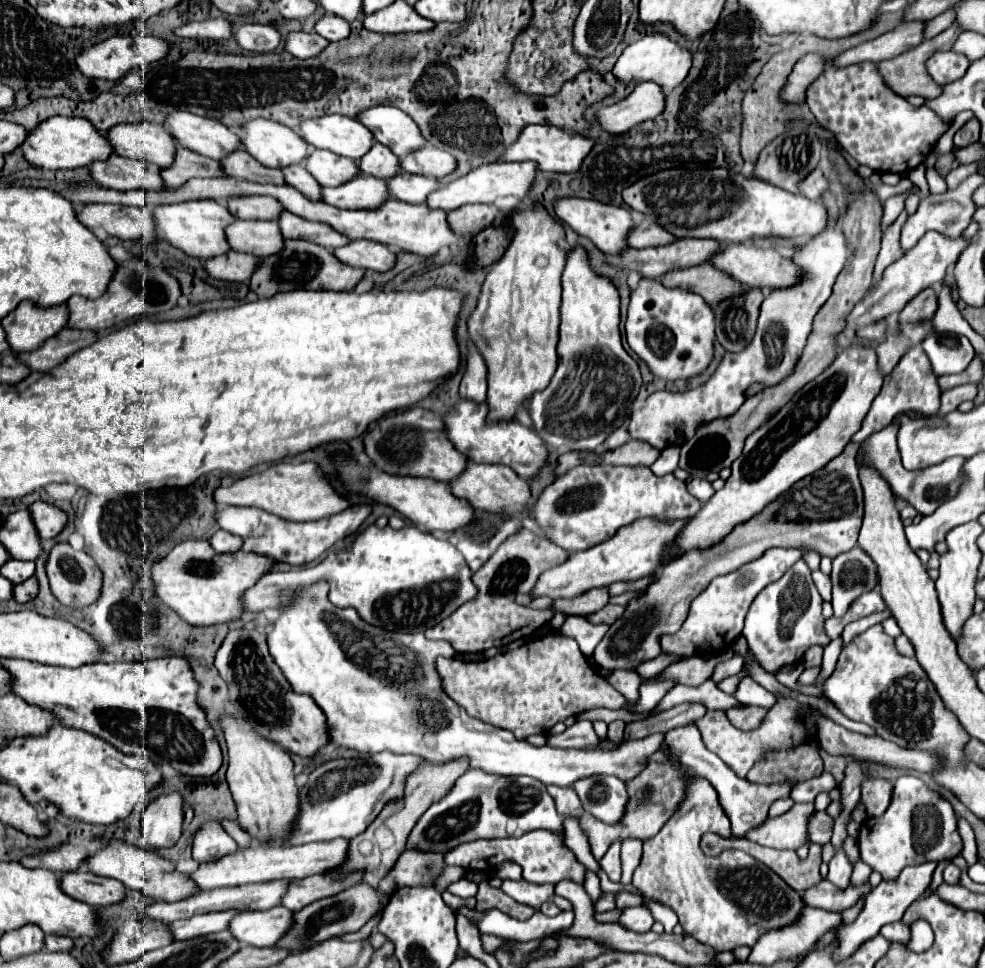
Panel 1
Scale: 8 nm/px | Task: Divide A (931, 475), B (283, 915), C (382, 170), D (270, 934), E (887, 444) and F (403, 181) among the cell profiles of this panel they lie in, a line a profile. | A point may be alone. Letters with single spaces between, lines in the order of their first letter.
A E
B D
C
F

